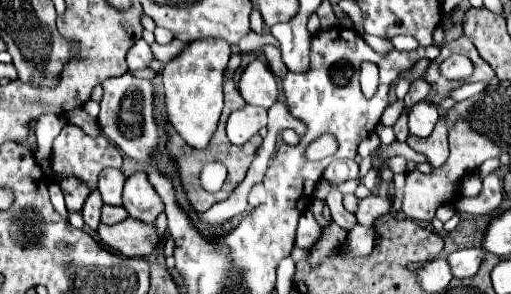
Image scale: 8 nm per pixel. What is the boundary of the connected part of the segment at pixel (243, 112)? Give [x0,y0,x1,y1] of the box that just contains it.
[226,105,266,145]

